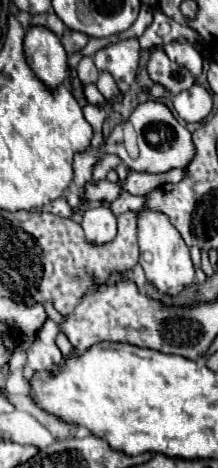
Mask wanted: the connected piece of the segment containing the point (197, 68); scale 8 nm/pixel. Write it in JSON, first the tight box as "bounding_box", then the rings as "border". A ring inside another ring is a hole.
{"bounding_box":[164,41,202,79],"border":[[[172,41],[164,45],[164,51],[168,53],[170,60],[182,67],[187,68],[196,79],[202,73],[202,55],[188,42]]]}

